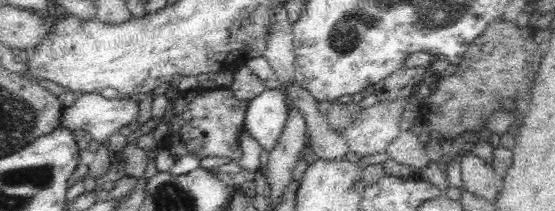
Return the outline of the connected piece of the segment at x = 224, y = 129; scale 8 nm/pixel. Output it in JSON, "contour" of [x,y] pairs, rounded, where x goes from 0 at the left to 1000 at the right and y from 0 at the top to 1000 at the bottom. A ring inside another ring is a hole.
{"contour":[[[359,417],[323,436],[314,474],[315,517],[305,578],[305,621],[292,692],[301,701],[315,758],[333,730],[351,730],[359,754],[371,739],[405,739],[431,754],[436,739],[431,668],[432,621],[441,611],[441,545],[449,479],[422,464],[413,422]]]}

